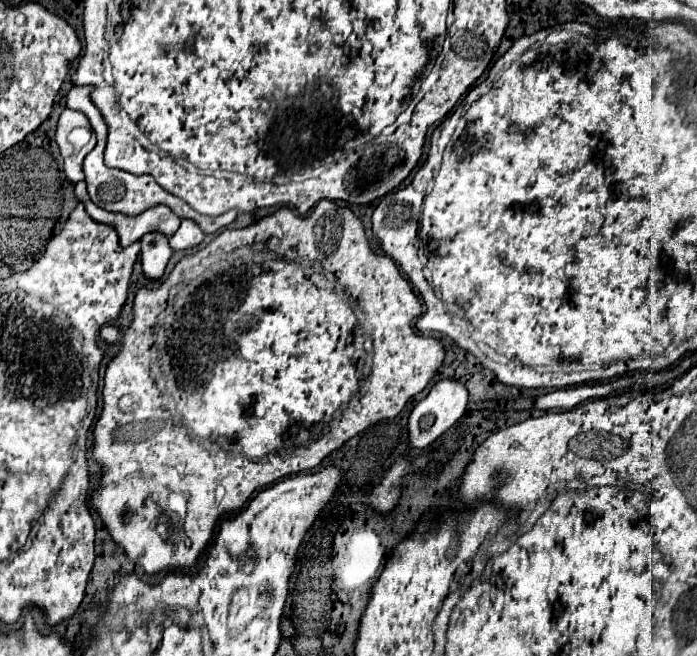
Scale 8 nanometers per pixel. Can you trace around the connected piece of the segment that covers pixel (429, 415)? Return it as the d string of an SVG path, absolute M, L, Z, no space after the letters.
M440 380L432 386L428 396L420 400L408 418L408 440L412 448L426 448L436 442L448 428L452 428L464 414L468 402L468 392L462 384L454 380Z

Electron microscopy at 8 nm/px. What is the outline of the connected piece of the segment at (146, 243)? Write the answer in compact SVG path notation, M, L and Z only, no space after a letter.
M148 232L142 238L142 270L148 278L160 278L172 256L168 236L162 232Z

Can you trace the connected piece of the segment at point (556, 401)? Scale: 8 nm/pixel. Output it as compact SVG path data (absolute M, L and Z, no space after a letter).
M614 382L606 384L592 384L592 386L576 386L576 388L564 388L564 390L554 390L548 392L540 398L534 400L534 406L540 410L550 410L550 408L574 408L586 400L594 398L604 398L614 390Z

